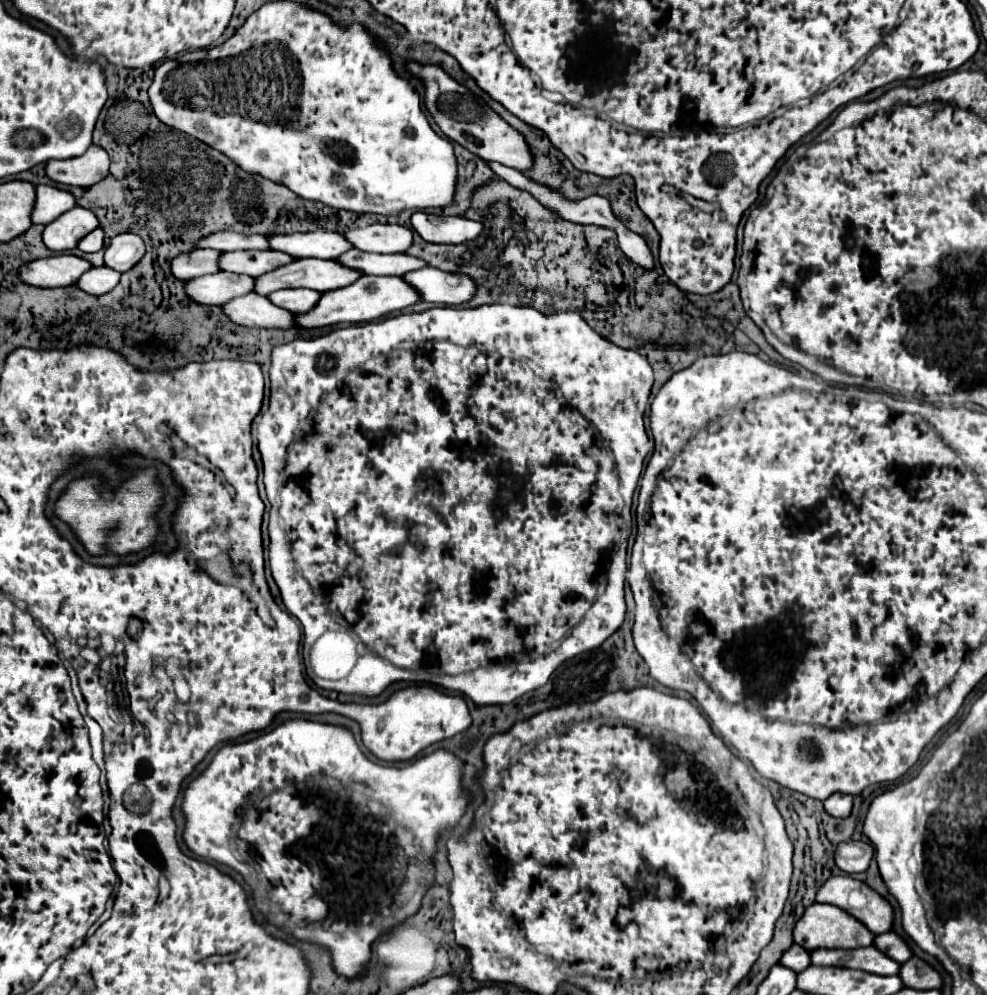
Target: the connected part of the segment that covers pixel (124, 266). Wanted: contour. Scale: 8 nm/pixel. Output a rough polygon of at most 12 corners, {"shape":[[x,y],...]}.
{"shape":[[119,234],[105,266],[123,274],[143,258],[137,234]]}

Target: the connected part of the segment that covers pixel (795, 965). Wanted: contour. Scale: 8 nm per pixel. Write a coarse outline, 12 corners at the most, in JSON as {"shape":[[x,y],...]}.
{"shape":[[793,944],[779,960],[797,974],[809,966],[809,952]]}

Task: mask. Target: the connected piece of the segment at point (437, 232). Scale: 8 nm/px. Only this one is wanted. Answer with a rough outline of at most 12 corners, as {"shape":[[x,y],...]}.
{"shape":[[411,216],[413,230],[427,242],[475,240],[481,222],[463,216]]}

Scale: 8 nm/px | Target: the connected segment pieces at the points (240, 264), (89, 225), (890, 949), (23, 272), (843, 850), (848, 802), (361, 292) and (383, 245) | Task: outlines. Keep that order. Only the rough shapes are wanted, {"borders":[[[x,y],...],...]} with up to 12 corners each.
{"borders":[[[243,250],[219,256],[219,270],[257,278],[293,262],[275,250]],[[75,206],[45,226],[53,252],[71,250],[97,226],[91,210]],[[895,932],[875,936],[877,950],[903,964],[911,958],[909,946]],[[63,256],[31,260],[17,274],[35,288],[71,286],[87,260]],[[841,842],[835,864],[845,874],[865,872],[873,848],[865,842]],[[833,794],[823,806],[835,818],[851,814],[853,796]],[[395,276],[321,294],[301,328],[371,322],[421,300]],[[371,224],[343,234],[353,248],[405,252],[413,234],[397,224]]]}

